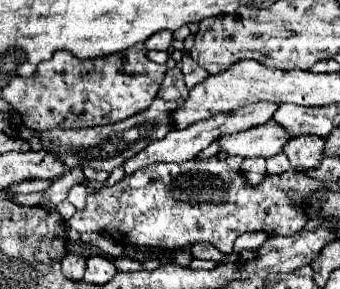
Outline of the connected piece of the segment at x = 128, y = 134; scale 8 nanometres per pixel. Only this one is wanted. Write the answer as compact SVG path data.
M173 67L165 73L161 89L159 89L155 101L151 103L151 107L135 117L129 117L115 125L87 127L87 129L47 129L43 133L35 131L35 135L43 143L41 149L57 155L59 161L63 159L65 161L63 165L67 165L67 167L95 167L95 169L103 169L103 171L111 173L115 167L123 165L129 157L143 151L149 143L163 139L173 129L171 113L175 109L179 109L181 107L179 101L187 101L187 97L189 97L189 91L183 83L181 69Z

